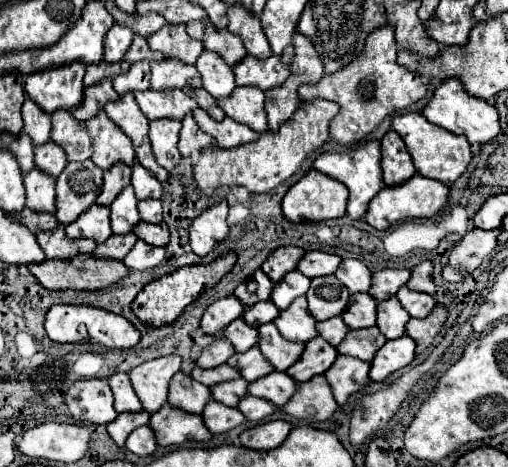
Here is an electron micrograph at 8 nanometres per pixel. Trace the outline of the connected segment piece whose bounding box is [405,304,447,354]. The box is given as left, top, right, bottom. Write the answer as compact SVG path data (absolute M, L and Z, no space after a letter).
M437 304L433 308L433 312L423 320L409 318L409 322L405 324L405 334L417 342L417 354L425 352L431 346L431 342L435 340L435 336L441 330L441 326L445 324L445 320L447 320L447 308L441 304Z

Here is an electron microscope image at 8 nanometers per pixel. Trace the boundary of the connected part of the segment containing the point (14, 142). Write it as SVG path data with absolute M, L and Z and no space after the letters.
M21 132L19 136L3 134L1 140L3 140L3 148L7 148L15 154L17 162L23 168L23 174L27 174L35 166L33 164L33 142L31 142L31 138L25 132Z

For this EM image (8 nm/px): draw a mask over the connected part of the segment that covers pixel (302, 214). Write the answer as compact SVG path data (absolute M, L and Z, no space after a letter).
M311 168L283 196L283 214L291 222L319 222L341 218L347 206L347 190L335 178Z

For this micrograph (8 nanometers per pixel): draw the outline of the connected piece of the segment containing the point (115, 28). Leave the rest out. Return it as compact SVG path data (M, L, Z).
M113 24L109 32L105 34L103 42L103 60L105 62L121 62L125 56L125 50L129 50L133 38L133 30L123 24Z

